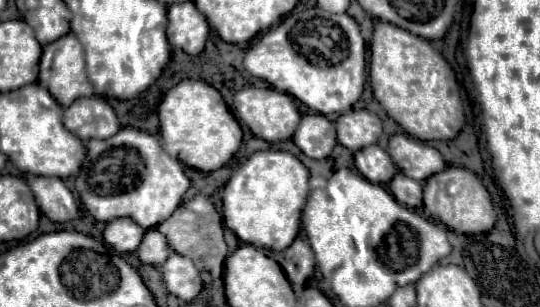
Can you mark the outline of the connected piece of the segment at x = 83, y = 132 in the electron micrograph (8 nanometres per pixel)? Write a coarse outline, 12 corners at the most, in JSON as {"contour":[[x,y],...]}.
{"contour":[[81,97],[63,125],[81,141],[107,139],[121,129],[101,97]]}

